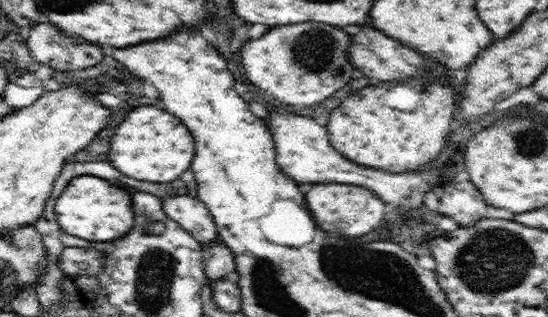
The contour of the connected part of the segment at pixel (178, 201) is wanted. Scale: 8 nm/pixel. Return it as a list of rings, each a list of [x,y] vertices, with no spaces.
[[[167,196],[163,198],[163,210],[203,245],[219,237],[212,214],[197,197]]]

